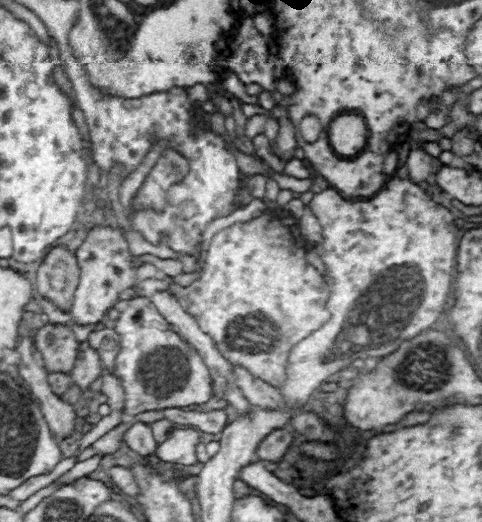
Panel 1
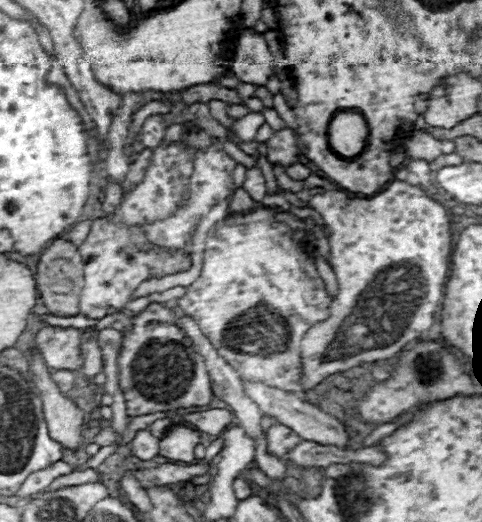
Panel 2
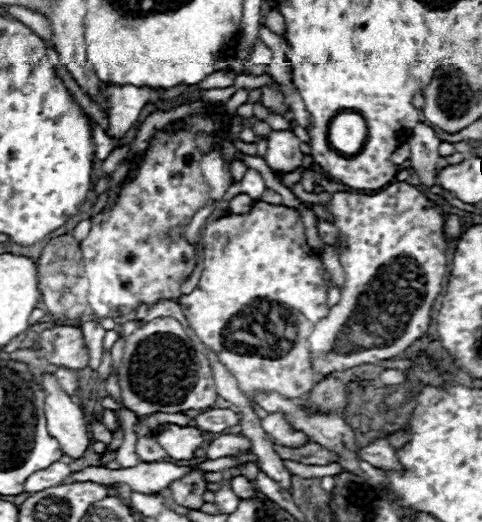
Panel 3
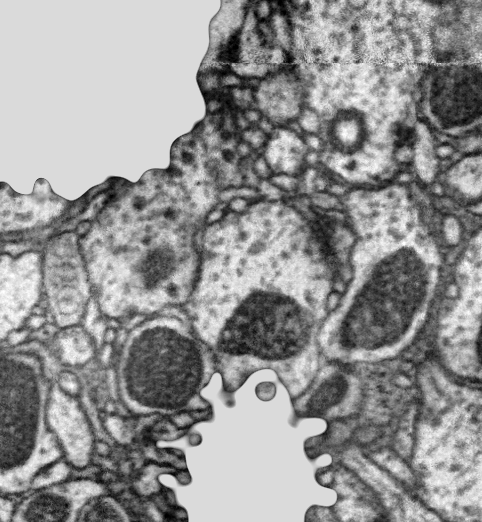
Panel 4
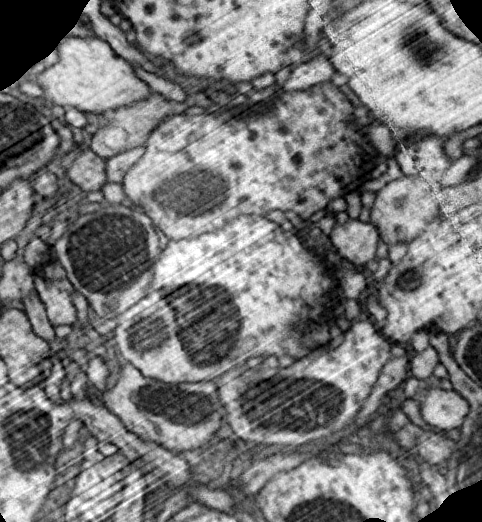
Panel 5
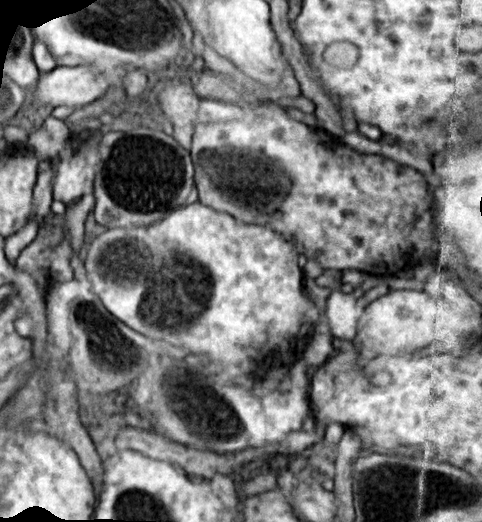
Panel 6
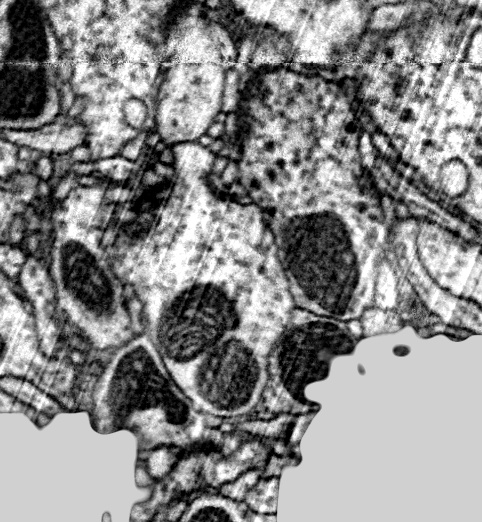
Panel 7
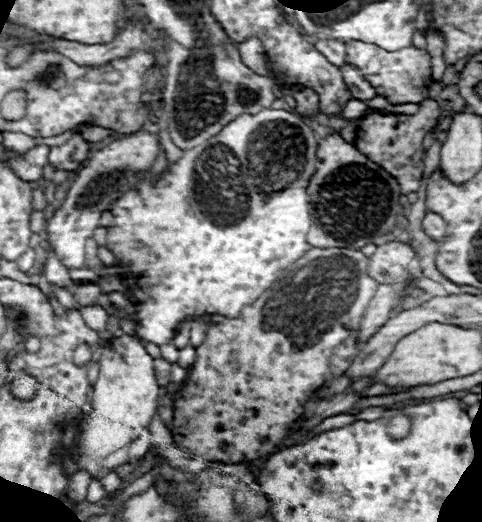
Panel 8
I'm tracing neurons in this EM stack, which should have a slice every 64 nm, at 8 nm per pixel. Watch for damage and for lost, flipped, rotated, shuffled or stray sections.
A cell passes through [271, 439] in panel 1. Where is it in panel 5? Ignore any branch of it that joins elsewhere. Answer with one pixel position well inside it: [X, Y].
[184, 418]

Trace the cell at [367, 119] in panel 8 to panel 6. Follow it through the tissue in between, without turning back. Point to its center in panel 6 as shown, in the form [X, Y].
[74, 169]

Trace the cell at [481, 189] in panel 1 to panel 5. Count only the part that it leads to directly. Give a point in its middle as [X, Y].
[445, 411]

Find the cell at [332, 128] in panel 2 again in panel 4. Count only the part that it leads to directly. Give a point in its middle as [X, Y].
[348, 132]

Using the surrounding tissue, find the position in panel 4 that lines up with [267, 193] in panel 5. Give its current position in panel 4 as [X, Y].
[198, 202]

